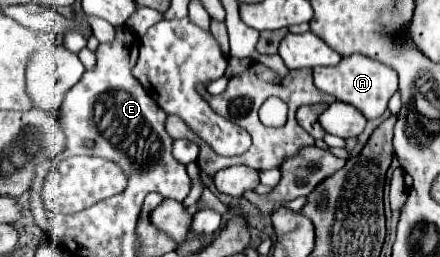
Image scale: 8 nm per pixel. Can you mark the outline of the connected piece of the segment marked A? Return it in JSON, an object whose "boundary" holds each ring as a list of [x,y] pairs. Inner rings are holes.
{"boundary":[[[350,55],[350,57],[344,57],[334,67],[314,67],[314,85],[322,93],[330,93],[338,101],[358,107],[366,119],[378,119],[386,111],[388,99],[398,89],[398,75],[392,67],[380,61],[374,61],[364,55]]]}

